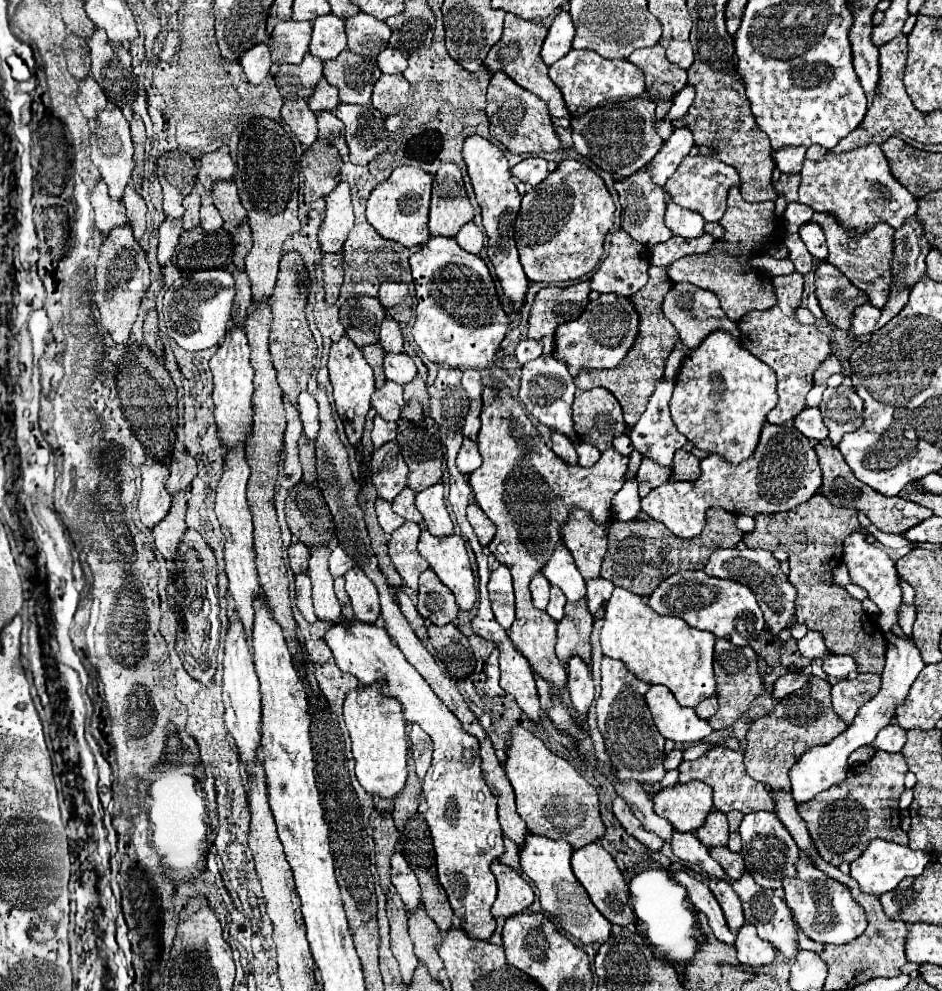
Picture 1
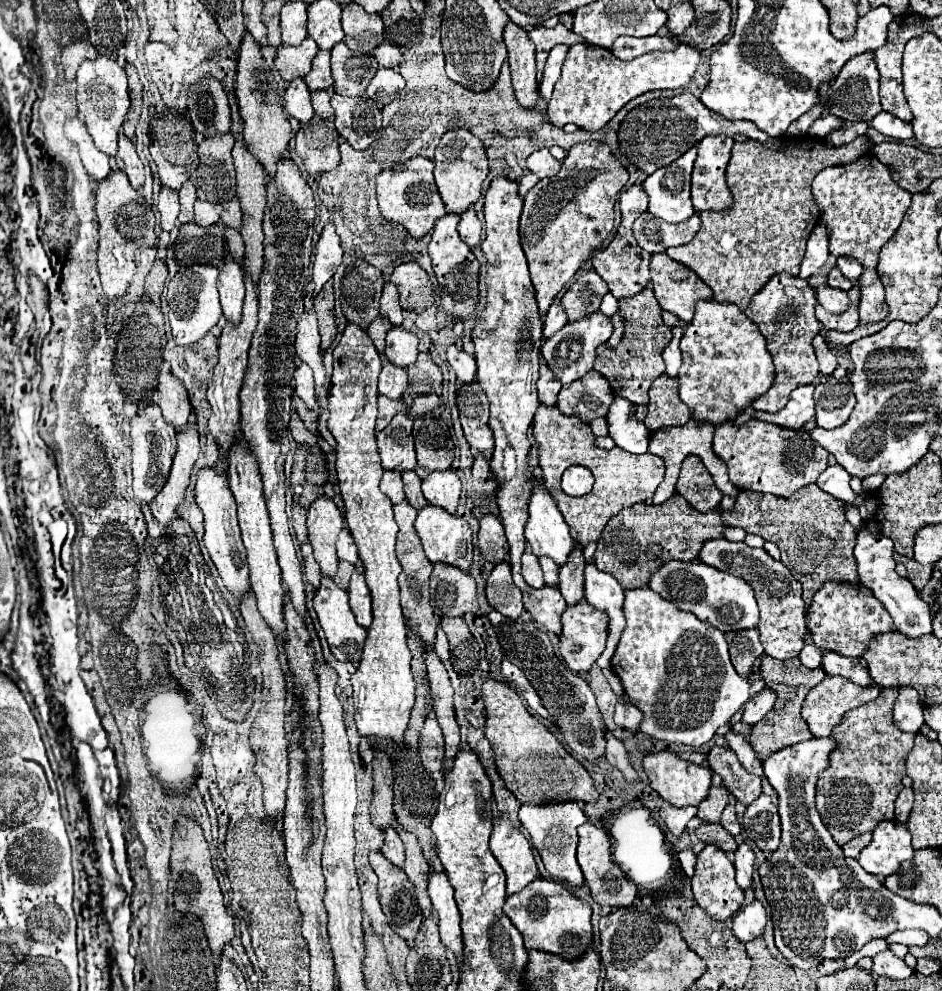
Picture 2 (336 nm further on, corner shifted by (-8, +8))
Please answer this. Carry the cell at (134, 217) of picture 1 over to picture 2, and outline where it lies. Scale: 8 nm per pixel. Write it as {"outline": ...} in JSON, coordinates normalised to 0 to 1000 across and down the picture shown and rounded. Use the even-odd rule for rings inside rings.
{"outline":[[[130,133],[125,135],[125,153],[123,153],[121,161],[123,161],[123,168],[130,174],[134,174],[134,178],[136,178],[138,186],[142,186],[142,190],[149,190],[153,186],[153,168],[144,155],[142,145]]]}

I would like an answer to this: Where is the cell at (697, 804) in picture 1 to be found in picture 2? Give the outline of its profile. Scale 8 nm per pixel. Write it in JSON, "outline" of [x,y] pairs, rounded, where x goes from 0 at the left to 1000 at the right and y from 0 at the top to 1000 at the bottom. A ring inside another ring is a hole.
{"outline":[[[701,757],[701,759],[686,761],[684,767],[682,767],[682,773],[684,773],[684,779],[686,779],[688,787],[690,787],[692,797],[696,797],[713,813],[720,813],[720,815],[739,813],[752,803],[756,781],[754,781],[754,775],[749,775],[749,773],[728,769],[728,767],[724,767],[720,761],[715,761],[711,757]]]}

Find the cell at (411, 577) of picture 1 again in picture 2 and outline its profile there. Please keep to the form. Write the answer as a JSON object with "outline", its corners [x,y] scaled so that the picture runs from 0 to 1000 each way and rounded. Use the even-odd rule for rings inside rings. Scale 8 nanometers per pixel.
{"outline":[[[427,505],[425,509],[418,511],[418,523],[420,523],[420,529],[425,533],[423,535],[420,559],[423,559],[423,565],[427,569],[427,579],[425,579],[423,585],[425,585],[425,595],[427,595],[427,618],[429,618],[429,626],[431,626],[431,632],[437,634],[437,638],[446,644],[448,654],[454,656],[454,654],[461,654],[463,634],[465,634],[465,628],[463,628],[461,618],[459,618],[459,612],[456,612],[456,593],[454,593],[454,583],[456,583],[456,577],[459,577],[459,567],[450,561],[446,543],[444,543],[444,539],[439,535],[442,515],[431,505]]]}

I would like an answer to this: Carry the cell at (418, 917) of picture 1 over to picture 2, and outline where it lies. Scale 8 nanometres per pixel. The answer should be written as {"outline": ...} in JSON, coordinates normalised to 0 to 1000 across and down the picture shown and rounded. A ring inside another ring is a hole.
{"outline":[[[423,829],[418,831],[418,836],[431,854],[431,870],[429,870],[427,878],[431,880],[433,888],[439,890],[442,900],[444,900],[444,912],[452,920],[459,914],[456,906],[454,906],[454,878],[456,878],[454,870],[448,864],[448,856],[444,852],[444,846],[439,842],[431,840]]]}

